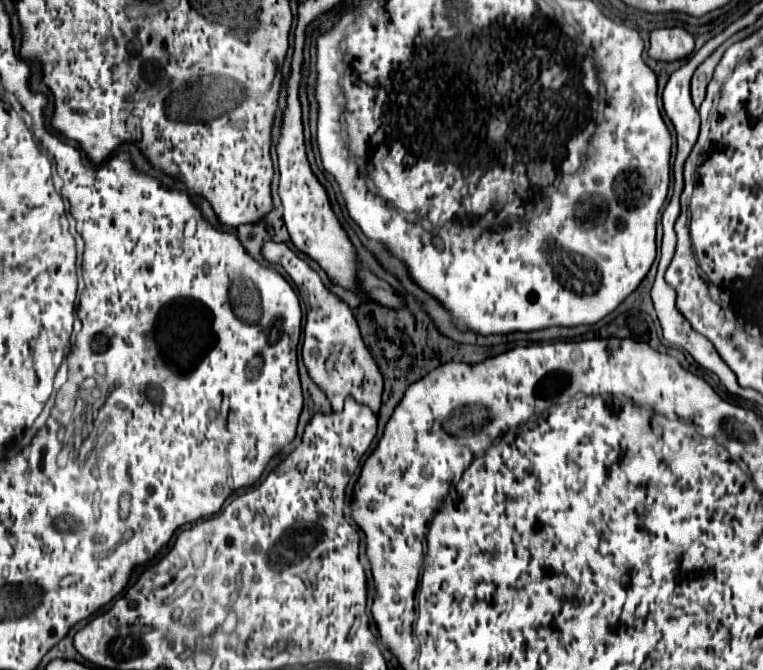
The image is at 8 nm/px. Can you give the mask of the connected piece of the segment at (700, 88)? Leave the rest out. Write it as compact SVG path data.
M734 34L730 40L726 40L722 46L718 46L718 48L696 68L696 72L694 72L694 76L692 76L692 100L694 100L694 106L696 106L696 108L698 108L698 104L702 104L702 100L704 100L706 84L708 84L708 80L710 80L710 76L712 76L712 72L714 72L718 60L722 58L724 50L726 50L730 44L734 44L736 40L740 40L740 34Z

